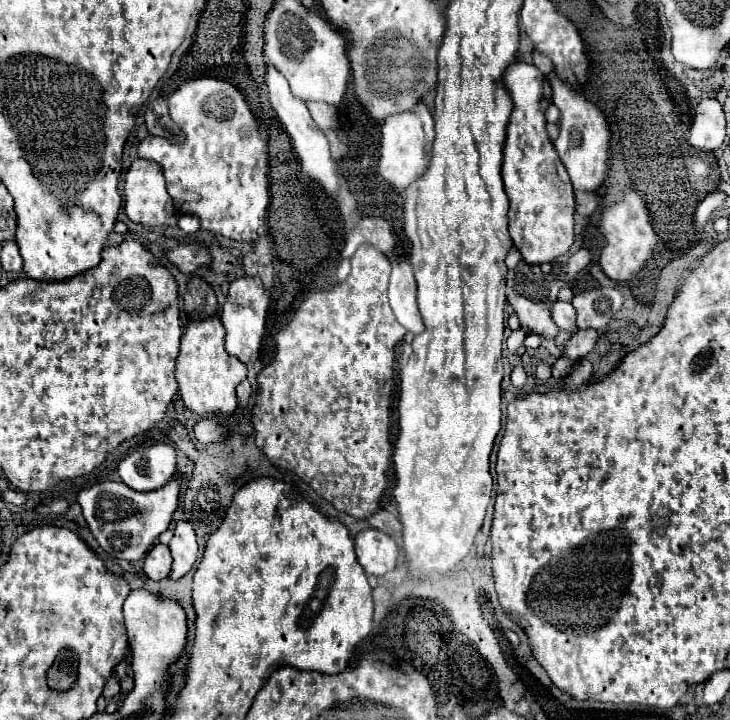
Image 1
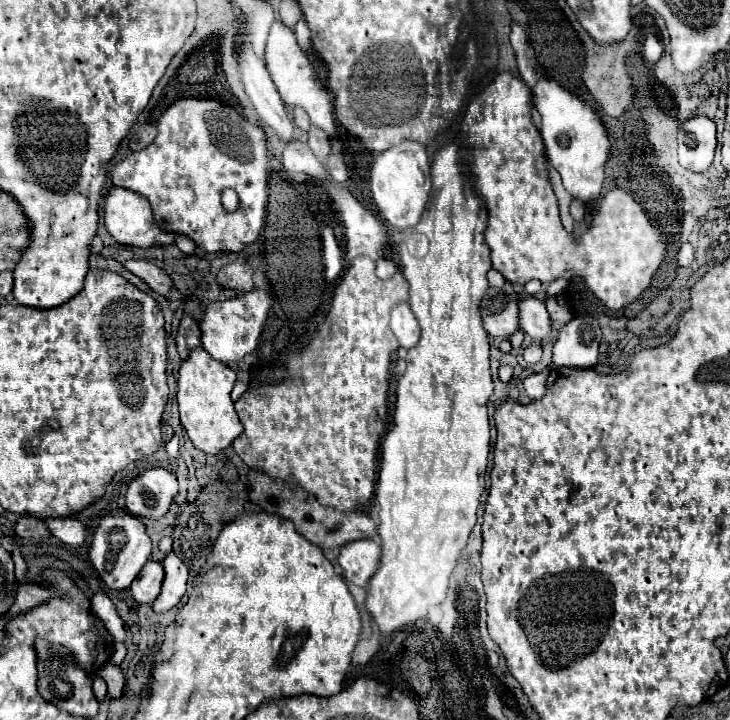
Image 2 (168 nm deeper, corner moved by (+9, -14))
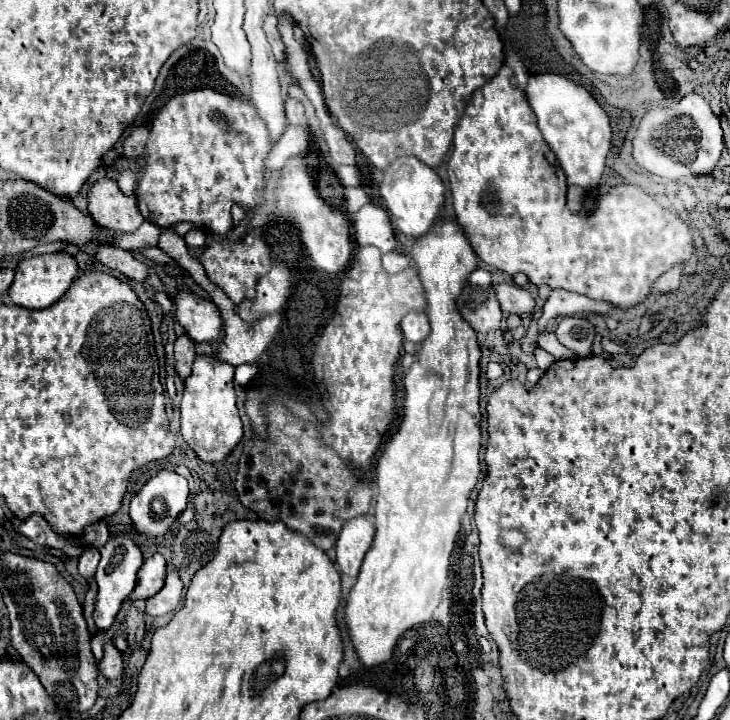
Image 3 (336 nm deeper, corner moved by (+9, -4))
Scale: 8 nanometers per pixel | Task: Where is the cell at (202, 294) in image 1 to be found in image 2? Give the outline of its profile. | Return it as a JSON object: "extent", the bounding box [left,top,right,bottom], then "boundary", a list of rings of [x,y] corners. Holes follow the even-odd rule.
{"extent":[177,316,201,360],"boundary":[[[183,316],[181,324],[179,324],[179,332],[177,332],[177,352],[179,352],[181,360],[187,360],[189,352],[197,346],[201,346],[199,322],[193,320],[191,316]]]}

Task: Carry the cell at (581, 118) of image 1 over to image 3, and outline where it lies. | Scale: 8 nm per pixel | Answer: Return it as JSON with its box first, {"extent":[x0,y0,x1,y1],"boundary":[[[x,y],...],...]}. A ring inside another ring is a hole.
{"extent":[525,74,611,188],"boundary":[[[559,74],[531,75],[525,94],[537,116],[545,142],[551,146],[561,168],[565,170],[567,182],[583,188],[595,188],[601,182],[605,158],[611,148],[611,126],[605,110],[583,86],[573,84]]]}

